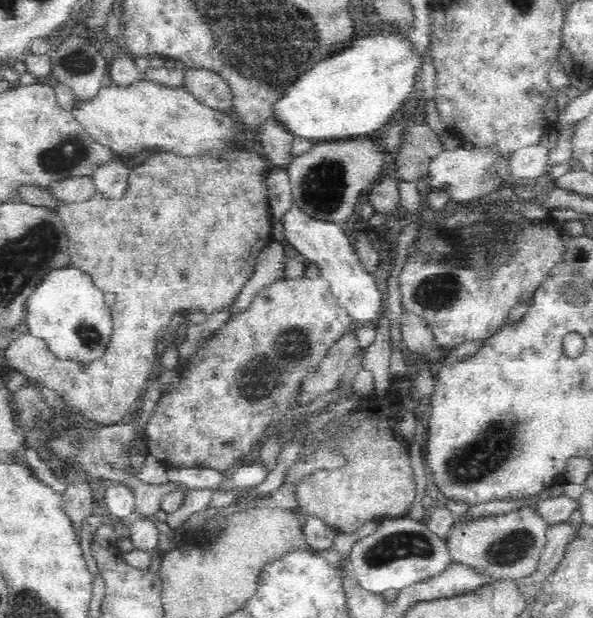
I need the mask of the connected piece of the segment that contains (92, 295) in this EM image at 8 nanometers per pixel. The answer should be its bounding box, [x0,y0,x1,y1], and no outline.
[23,266,112,363]

